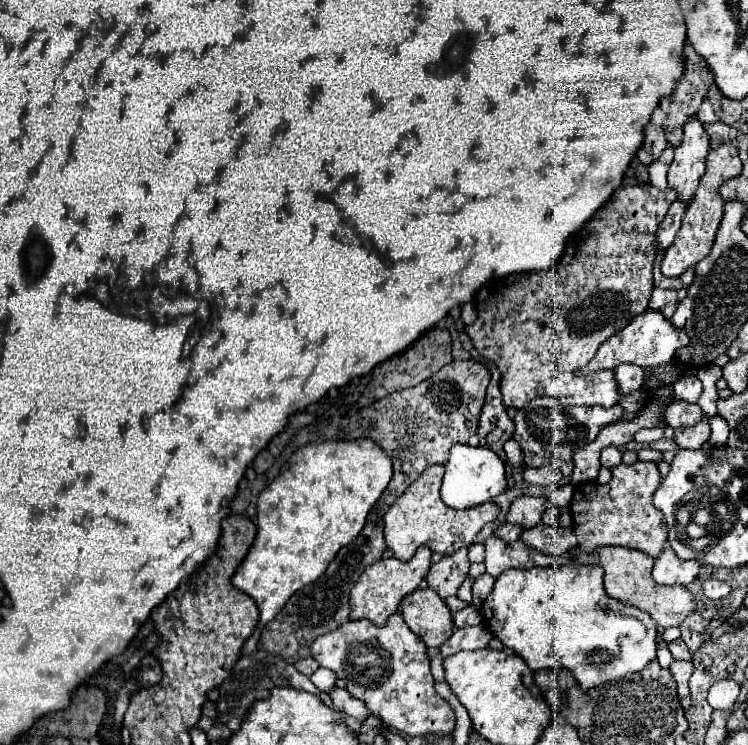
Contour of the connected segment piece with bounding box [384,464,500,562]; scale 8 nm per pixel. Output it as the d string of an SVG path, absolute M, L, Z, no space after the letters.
M434 464L428 466L420 478L406 488L406 492L388 508L384 514L384 542L392 550L394 558L408 562L418 546L428 546L432 552L450 556L456 550L470 546L484 524L492 522L500 508L494 502L486 502L482 506L470 508L470 510L450 510L448 506L442 506L442 500L438 498L438 490L442 486L442 466Z

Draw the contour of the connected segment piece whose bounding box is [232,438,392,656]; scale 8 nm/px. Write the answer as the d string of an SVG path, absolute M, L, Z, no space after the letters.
M370 438L328 440L302 446L288 470L258 494L256 538L232 576L232 584L252 596L260 608L258 628L242 646L240 656L258 650L258 630L282 610L294 592L318 580L338 550L360 534L370 508L382 496L382 484L390 478L392 462Z

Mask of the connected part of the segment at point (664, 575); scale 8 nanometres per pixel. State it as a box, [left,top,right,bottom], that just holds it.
[652,548,700,586]

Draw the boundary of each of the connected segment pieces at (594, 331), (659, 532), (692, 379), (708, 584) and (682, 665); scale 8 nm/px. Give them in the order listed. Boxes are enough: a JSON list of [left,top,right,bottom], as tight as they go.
[[466,186,676,408],[570,462,668,558],[672,370,702,402],[702,580,732,600],[668,660,694,710]]

